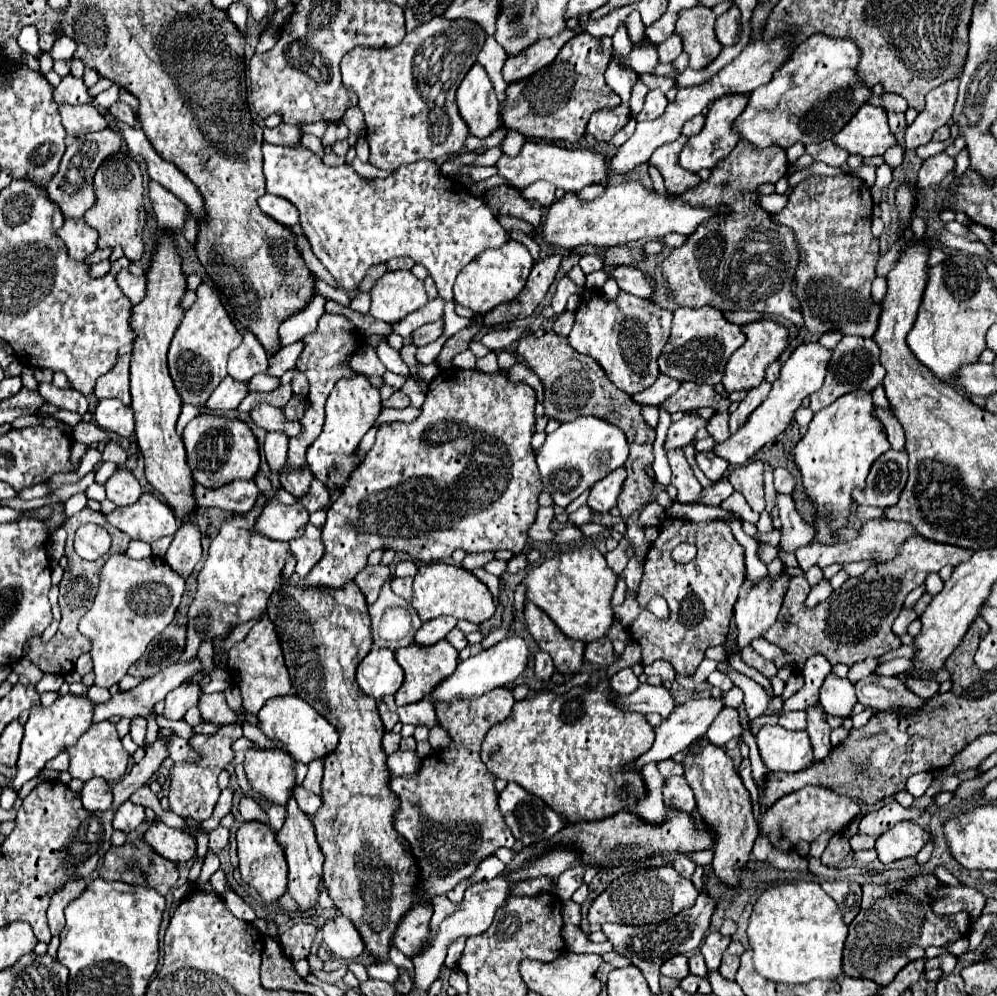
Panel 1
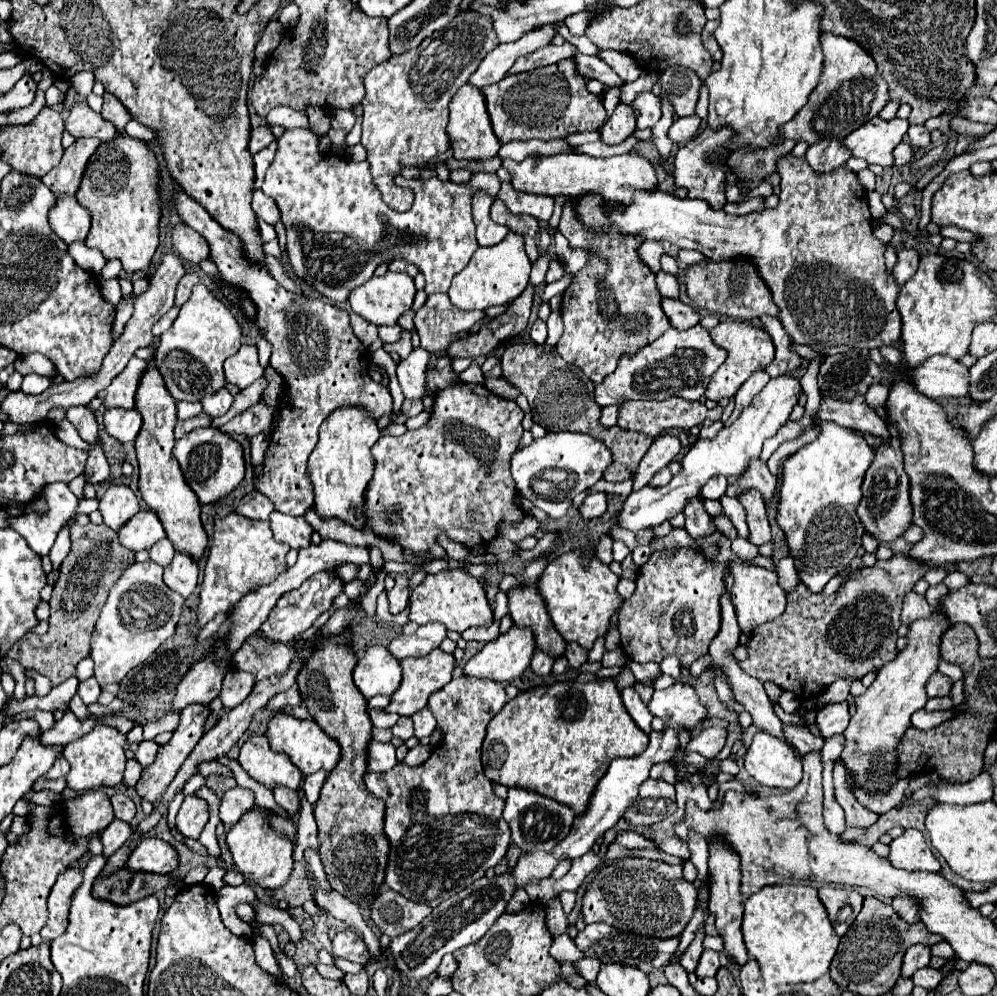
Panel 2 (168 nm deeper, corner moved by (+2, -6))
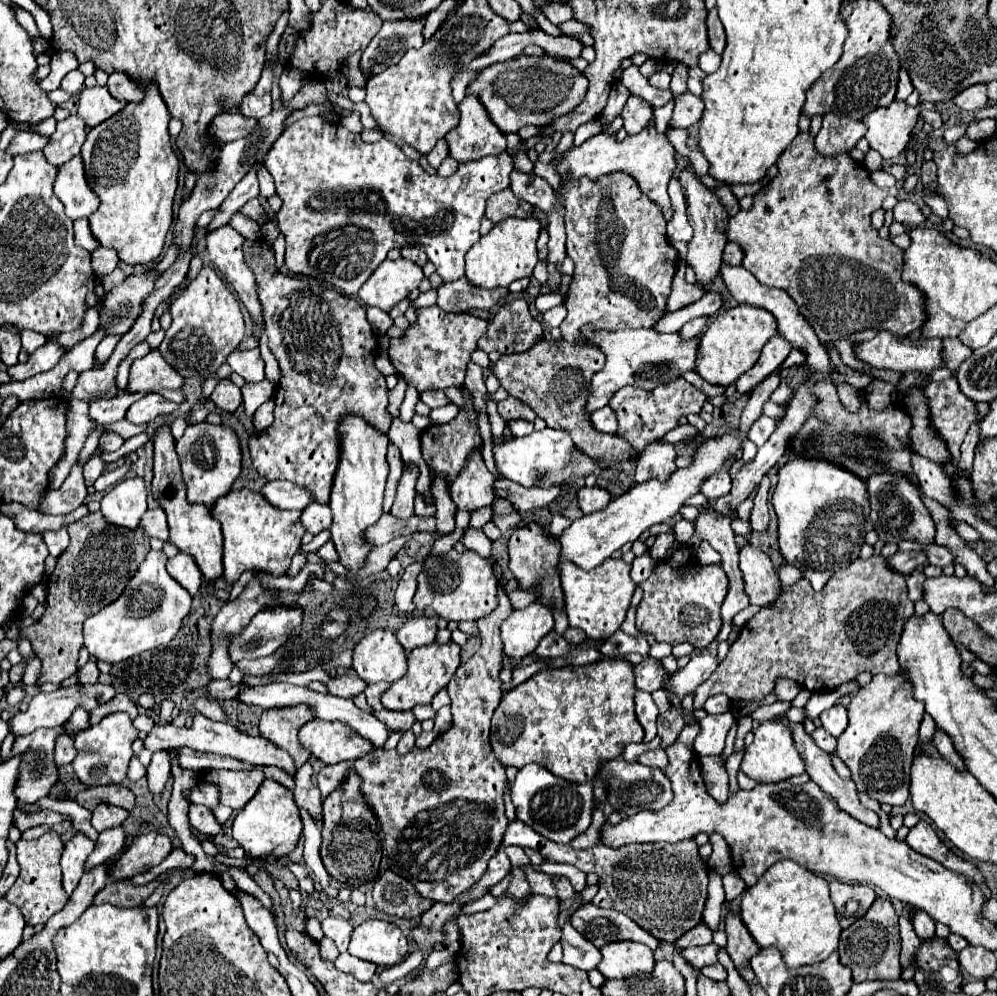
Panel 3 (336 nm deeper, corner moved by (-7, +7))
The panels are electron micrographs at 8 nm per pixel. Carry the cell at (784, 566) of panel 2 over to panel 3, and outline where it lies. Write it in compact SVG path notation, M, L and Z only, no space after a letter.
M785 562L779 568L779 578L781 578L783 586L791 586L791 582L799 582L799 578L803 578L803 574L799 574L799 570L795 570L795 566L791 566L789 562Z

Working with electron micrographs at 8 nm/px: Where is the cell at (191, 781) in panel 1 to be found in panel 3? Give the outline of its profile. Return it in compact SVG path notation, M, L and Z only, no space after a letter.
M191 804L189 824L191 828L197 830L197 832L203 832L209 838L216 836L221 829L212 811L201 804Z

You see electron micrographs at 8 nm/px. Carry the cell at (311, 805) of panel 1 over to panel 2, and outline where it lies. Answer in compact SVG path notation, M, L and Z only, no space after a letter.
M274 787L272 793L274 793L276 803L280 807L284 807L290 815L294 815L298 811L298 795L296 795L296 791L286 789L286 787Z

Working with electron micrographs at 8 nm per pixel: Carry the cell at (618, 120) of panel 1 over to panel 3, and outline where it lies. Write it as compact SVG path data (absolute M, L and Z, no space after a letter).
M629 96L623 112L623 128L627 130L627 134L639 134L647 122L653 118L653 108L639 96Z

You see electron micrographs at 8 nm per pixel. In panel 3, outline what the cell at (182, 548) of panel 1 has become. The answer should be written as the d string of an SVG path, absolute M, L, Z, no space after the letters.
M179 552L175 558L169 558L169 562L167 562L167 572L183 588L187 588L189 594L195 594L201 586L201 580L203 580L201 570L197 570L197 568L199 568L197 562L189 554L183 554L183 552Z

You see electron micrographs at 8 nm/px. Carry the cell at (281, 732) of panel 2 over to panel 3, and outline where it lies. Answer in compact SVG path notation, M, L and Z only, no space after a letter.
M319 718L309 720L299 730L299 742L323 764L337 764L341 760L355 760L371 752L373 746L365 738L359 738L343 722L323 722Z

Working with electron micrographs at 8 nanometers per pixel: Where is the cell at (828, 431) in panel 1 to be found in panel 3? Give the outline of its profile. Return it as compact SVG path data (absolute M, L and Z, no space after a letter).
M825 458L789 460L779 470L773 508L779 518L781 554L803 572L817 592L823 590L839 568L857 560L865 534L873 530L867 518L869 494L865 480L859 480L859 476Z

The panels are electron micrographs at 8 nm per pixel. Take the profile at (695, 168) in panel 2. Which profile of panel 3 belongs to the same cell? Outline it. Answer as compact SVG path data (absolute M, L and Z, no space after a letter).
M687 166L679 174L679 182L681 182L681 188L685 192L685 200L687 200L687 216L689 216L689 222L693 226L693 230L695 230L695 234L689 242L689 252L687 252L685 262L693 266L693 270L697 274L697 282L707 284L717 276L719 266L721 266L721 254L723 254L723 248L727 244L727 238L723 234L723 230L727 226L727 212L723 210L723 204L719 202L719 196L715 194L715 190L707 188L699 180L693 166Z

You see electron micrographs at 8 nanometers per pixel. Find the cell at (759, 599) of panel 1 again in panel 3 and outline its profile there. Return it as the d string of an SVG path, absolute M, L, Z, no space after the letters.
M745 546L739 550L739 568L745 580L745 592L751 604L765 606L781 594L781 582L771 558L759 548Z

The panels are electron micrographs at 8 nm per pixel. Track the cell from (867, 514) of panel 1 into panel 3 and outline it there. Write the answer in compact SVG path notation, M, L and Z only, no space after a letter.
M954 519L952 524L957 533L967 542L977 541L981 538L979 532L963 521Z

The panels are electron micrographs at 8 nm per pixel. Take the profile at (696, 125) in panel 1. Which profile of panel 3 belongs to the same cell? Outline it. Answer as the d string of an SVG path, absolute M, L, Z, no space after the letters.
M685 92L681 96L675 96L675 110L673 118L669 122L671 128L691 128L699 122L703 114L703 100L693 96L691 92Z

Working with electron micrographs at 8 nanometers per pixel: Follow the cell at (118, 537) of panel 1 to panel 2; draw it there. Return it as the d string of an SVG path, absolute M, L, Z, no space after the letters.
M88 523L84 527L72 525L70 539L72 539L70 553L58 569L60 577L50 597L48 631L44 635L26 634L8 651L8 657L48 677L52 685L60 685L68 677L72 677L76 673L76 665L84 657L88 657L90 635L98 621L100 609L106 603L108 591L126 571L126 567L134 563L134 551L122 547L118 541L118 533L110 531L110 527L106 525L94 525L94 523Z

